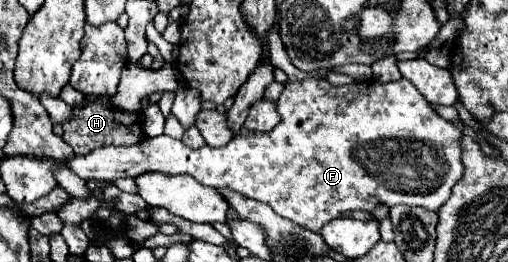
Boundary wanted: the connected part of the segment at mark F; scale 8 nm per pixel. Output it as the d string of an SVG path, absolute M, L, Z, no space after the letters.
M303 79L285 85L285 91L277 99L277 111L281 121L275 129L265 133L243 129L225 147L205 145L201 149L191 149L169 135L159 135L145 137L141 143L131 147L110 145L87 155L74 155L66 160L66 165L82 179L97 181L137 177L151 171L167 175L187 173L207 187L227 187L249 199L267 203L277 215L311 231L319 231L323 223L329 223L343 211L371 211L379 203L387 207L409 205L439 211L445 199L449 199L453 185L461 179L461 133L453 127L453 123L445 121L429 107L425 97L407 79L393 83L379 83L371 79L343 87L331 85L327 79Z

